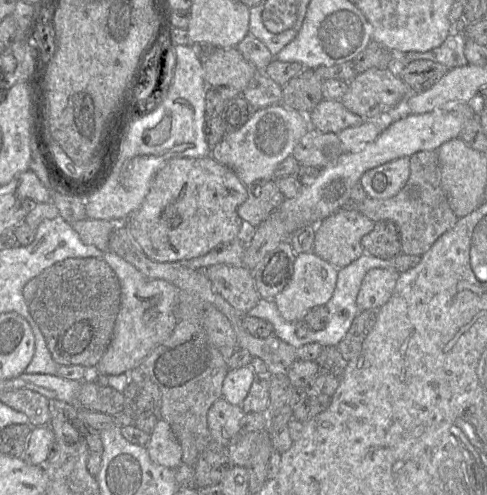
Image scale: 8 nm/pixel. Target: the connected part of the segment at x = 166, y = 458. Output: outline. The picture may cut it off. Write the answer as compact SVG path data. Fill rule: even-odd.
M159 419L146 446L151 461L155 464L177 469L182 462L182 448L169 424Z

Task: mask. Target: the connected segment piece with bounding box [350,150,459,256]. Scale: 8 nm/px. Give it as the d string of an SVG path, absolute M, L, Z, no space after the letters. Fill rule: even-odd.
M420 151L409 157L410 175L404 187L395 196L387 199L367 197L358 204L351 204L361 214L374 222L392 221L401 233L402 254L422 256L435 241L458 221L440 180L440 164L437 151Z

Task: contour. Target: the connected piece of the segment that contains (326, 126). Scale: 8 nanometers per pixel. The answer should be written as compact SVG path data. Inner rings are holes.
M323 99L306 115L309 125L320 132L338 134L340 131L360 126L365 119L350 112L340 101Z

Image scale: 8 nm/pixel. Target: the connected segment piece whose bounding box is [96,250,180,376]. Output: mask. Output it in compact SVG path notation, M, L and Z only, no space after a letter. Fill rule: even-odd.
M105 251L102 259L117 275L121 288L121 304L111 342L97 363L100 374L106 376L129 374L157 346L167 341L178 321L175 317L180 290L163 279L151 279L112 251Z

